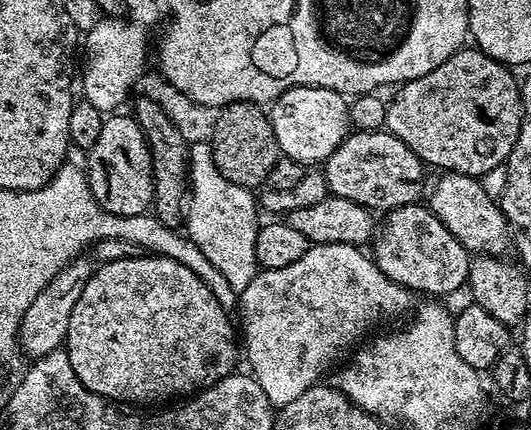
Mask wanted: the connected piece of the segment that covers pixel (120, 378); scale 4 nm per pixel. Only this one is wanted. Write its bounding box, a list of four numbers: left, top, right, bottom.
[64,254,240,404]

